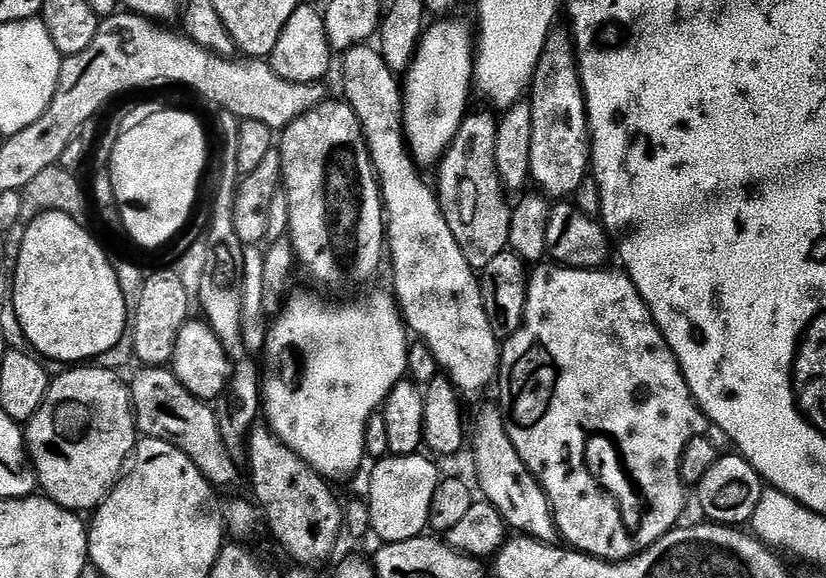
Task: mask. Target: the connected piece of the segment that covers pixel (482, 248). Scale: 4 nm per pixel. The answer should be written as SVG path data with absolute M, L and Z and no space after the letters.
M469 111L438 164L438 199L446 226L450 226L450 234L454 234L454 242L458 242L462 254L466 254L466 262L477 270L483 270L509 247L512 208L494 162L497 123L495 115L492 117L488 112Z

